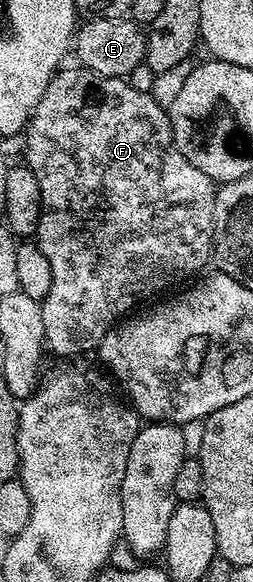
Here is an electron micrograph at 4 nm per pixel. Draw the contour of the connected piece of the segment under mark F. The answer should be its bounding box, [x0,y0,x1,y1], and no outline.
[23,65,217,355]

